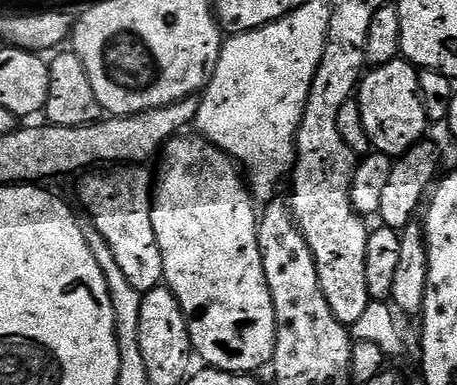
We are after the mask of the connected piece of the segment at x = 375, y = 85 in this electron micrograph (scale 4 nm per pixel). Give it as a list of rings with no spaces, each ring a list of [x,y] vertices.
[[[399,57],[388,61],[384,65],[367,70],[363,74],[361,83],[358,84],[356,98],[360,105],[360,117],[364,121],[364,129],[370,138],[371,148],[375,152],[391,157],[403,155],[408,149],[412,149],[417,143],[423,142],[422,135],[428,128],[426,110],[422,104],[422,94],[418,84],[419,68],[413,63],[407,63],[405,59]]]

